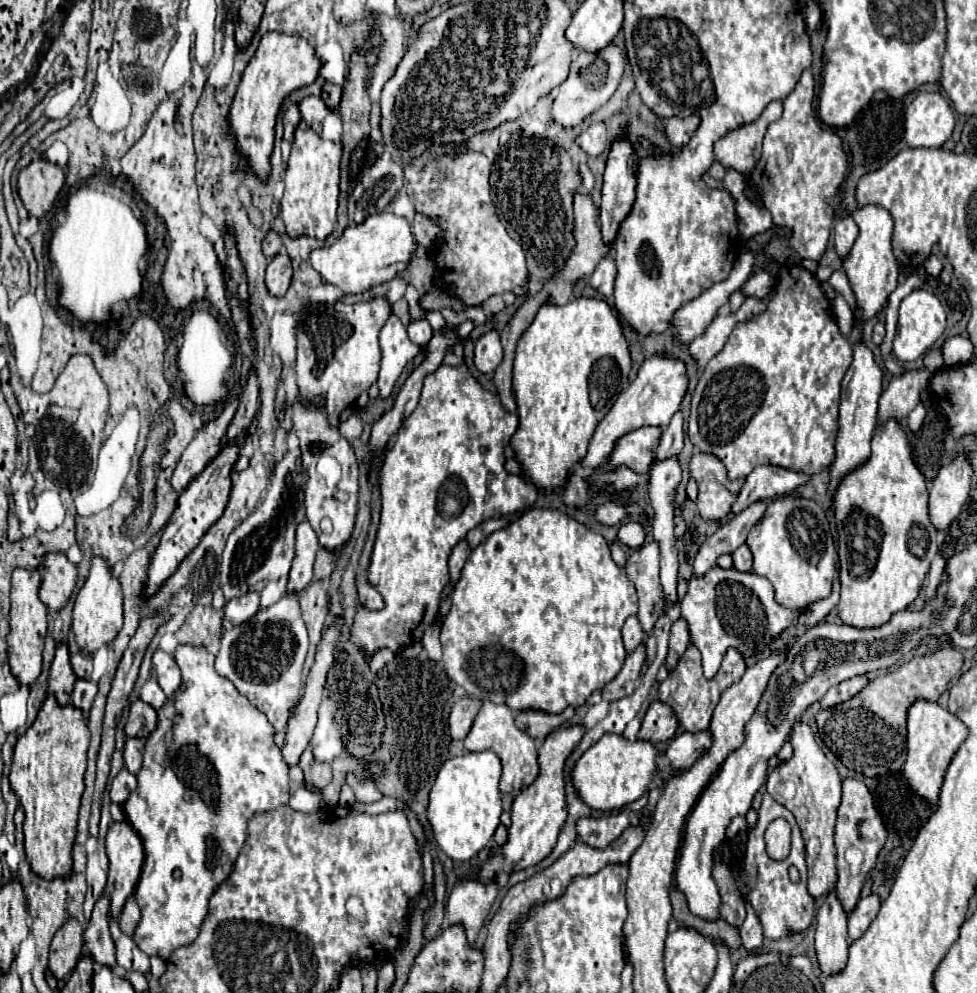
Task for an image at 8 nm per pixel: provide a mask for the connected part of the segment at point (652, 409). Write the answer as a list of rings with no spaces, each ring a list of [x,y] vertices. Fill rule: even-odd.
[[[655,353],[643,361],[643,365],[637,371],[635,381],[617,397],[611,411],[605,415],[605,419],[597,425],[595,435],[589,443],[589,451],[583,459],[583,467],[597,469],[605,465],[615,439],[619,439],[623,433],[629,433],[631,429],[639,429],[643,425],[655,425],[655,427],[667,427],[667,421],[671,415],[679,409],[685,393],[689,387],[687,367],[681,359],[669,355],[669,353]]]

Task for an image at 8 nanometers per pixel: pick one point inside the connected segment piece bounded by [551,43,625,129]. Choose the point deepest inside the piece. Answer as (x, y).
(592, 79)

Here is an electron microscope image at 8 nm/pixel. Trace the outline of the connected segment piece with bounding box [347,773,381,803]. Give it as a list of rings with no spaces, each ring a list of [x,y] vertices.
[[[349,773],[347,775],[347,785],[353,787],[359,803],[373,803],[373,801],[379,801],[381,799],[381,793],[373,785],[373,781],[359,781],[353,773]]]

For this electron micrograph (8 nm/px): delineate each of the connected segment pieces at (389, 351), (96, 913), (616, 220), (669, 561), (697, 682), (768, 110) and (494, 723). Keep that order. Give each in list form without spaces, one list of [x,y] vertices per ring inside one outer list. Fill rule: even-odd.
[[[395,315],[387,319],[385,327],[381,329],[379,341],[381,341],[383,359],[381,359],[381,373],[379,373],[377,385],[379,385],[381,397],[389,397],[393,383],[397,381],[405,365],[421,351],[421,347],[417,347],[407,337],[407,329]]]
[[[103,893],[93,909],[89,927],[85,931],[85,951],[91,953],[93,961],[115,967],[115,945],[109,935],[109,899]]]
[[[621,139],[615,141],[611,147],[611,153],[607,157],[607,167],[605,167],[605,181],[603,181],[603,201],[599,207],[599,225],[601,225],[601,233],[603,233],[603,241],[611,247],[615,237],[617,237],[617,229],[623,223],[623,219],[631,213],[633,201],[635,201],[635,171],[637,171],[637,155],[633,151],[631,141]]]
[[[669,457],[663,461],[653,459],[649,467],[649,499],[653,505],[653,539],[659,543],[661,553],[661,587],[667,595],[667,607],[677,603],[677,549],[675,549],[675,533],[673,533],[673,519],[675,519],[675,495],[681,483],[681,463],[679,457]]]
[[[693,645],[687,647],[685,655],[679,659],[677,667],[669,673],[669,677],[659,685],[659,701],[661,703],[667,703],[673,713],[677,715],[679,719],[679,725],[689,731],[689,733],[699,733],[699,731],[705,731],[709,727],[709,721],[711,721],[711,713],[715,709],[715,705],[719,703],[719,697],[721,693],[731,687],[733,683],[737,683],[743,673],[745,673],[745,661],[743,661],[743,655],[735,649],[729,649],[723,657],[723,663],[721,663],[721,669],[719,673],[707,681],[703,677],[703,669],[701,669],[701,657],[699,657],[699,649],[695,649]]]
[[[773,101],[765,107],[765,111],[761,113],[761,119],[741,125],[741,127],[729,131],[727,135],[723,135],[715,143],[715,159],[719,163],[729,165],[731,169],[747,175],[753,169],[755,161],[759,159],[763,135],[765,135],[769,123],[777,121],[781,117],[781,111],[783,111],[781,101]]]
[[[483,701],[471,731],[467,733],[463,745],[467,751],[493,751],[497,753],[497,757],[501,759],[503,765],[503,773],[501,773],[501,783],[499,783],[499,791],[501,793],[517,793],[523,787],[531,785],[539,773],[539,765],[537,765],[537,749],[535,749],[535,741],[523,733],[521,729],[515,727],[515,715],[507,705],[495,705],[491,701]]]

